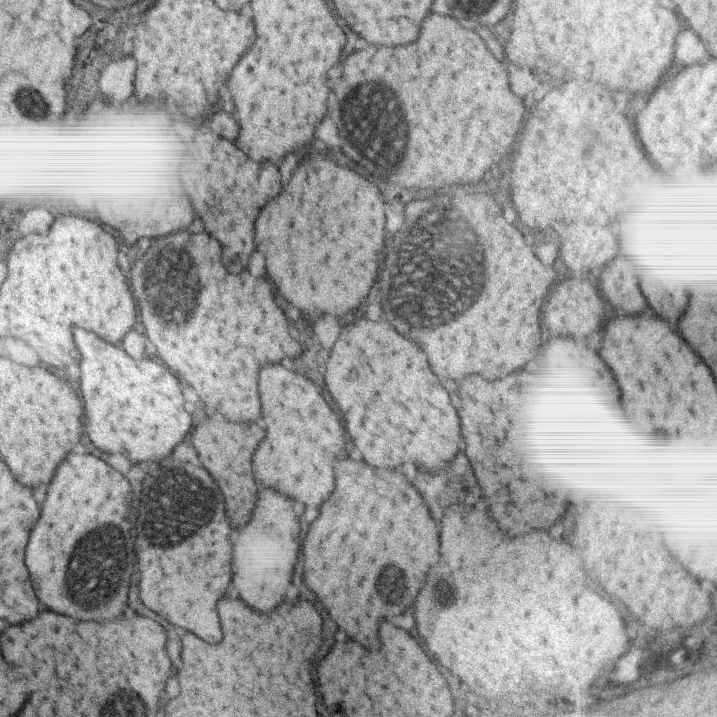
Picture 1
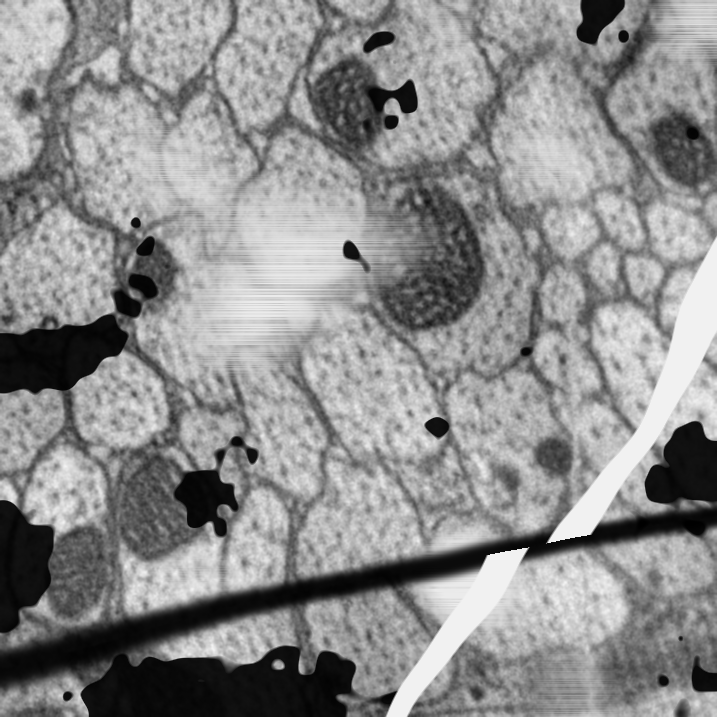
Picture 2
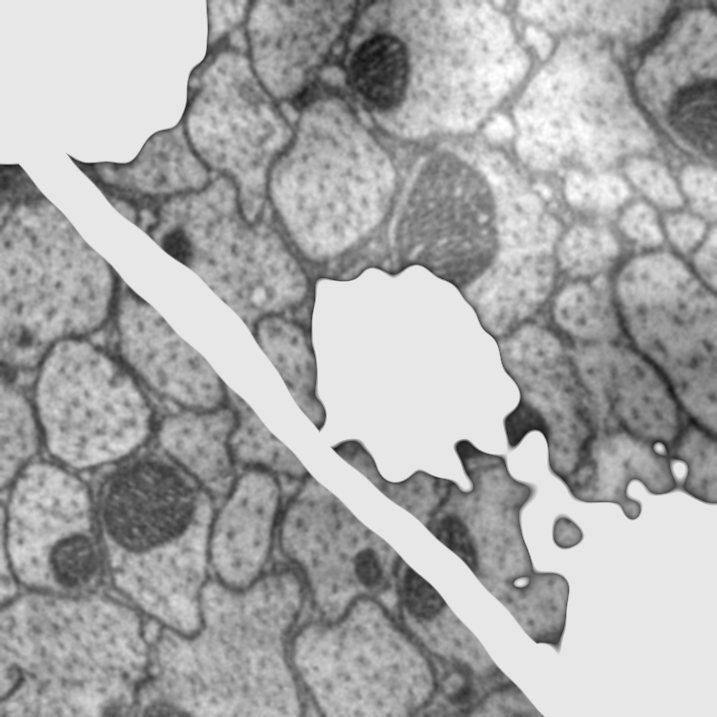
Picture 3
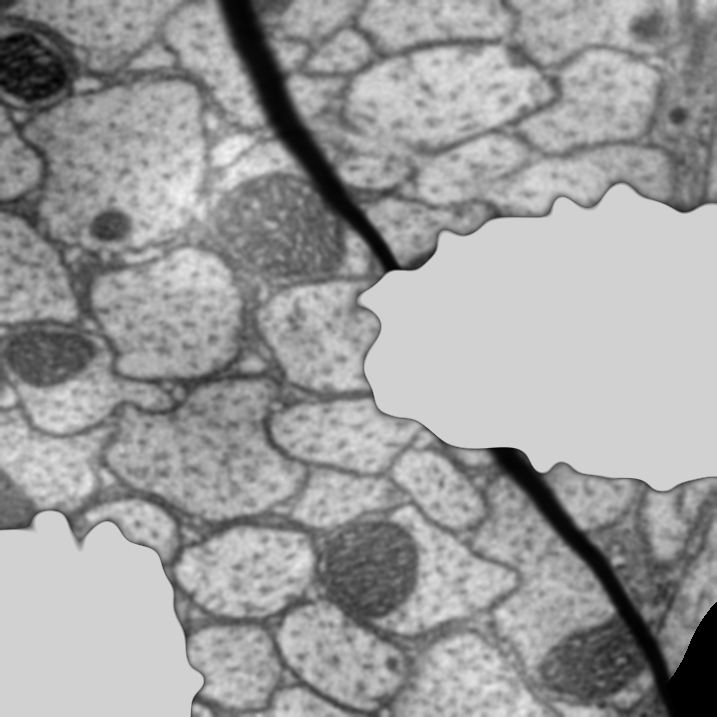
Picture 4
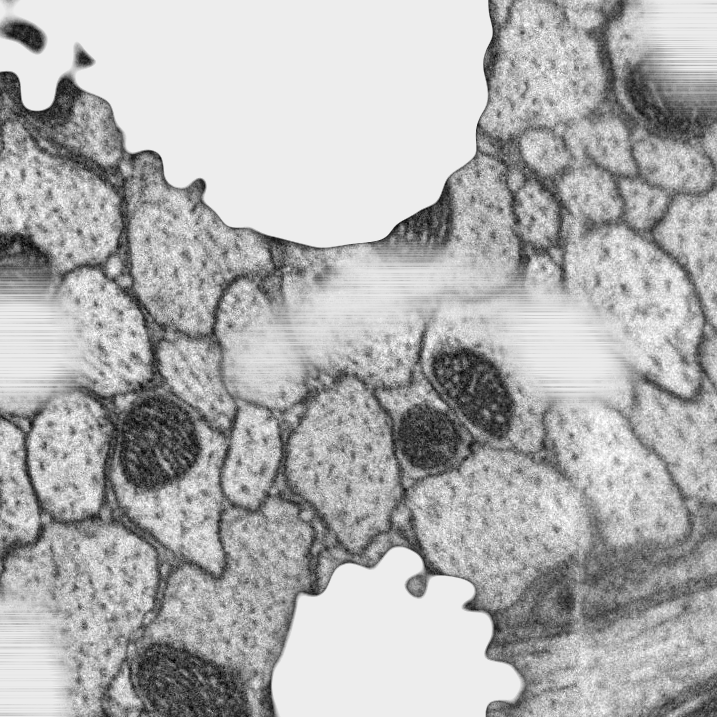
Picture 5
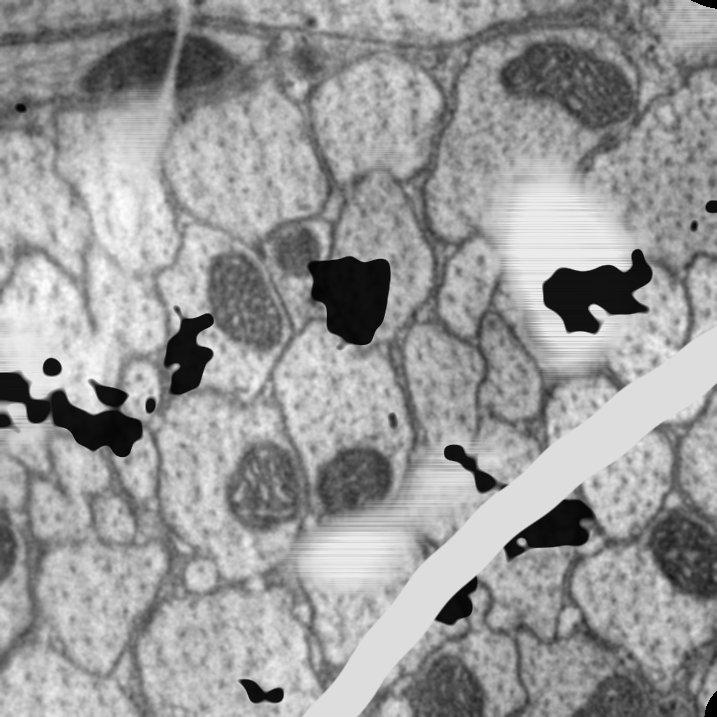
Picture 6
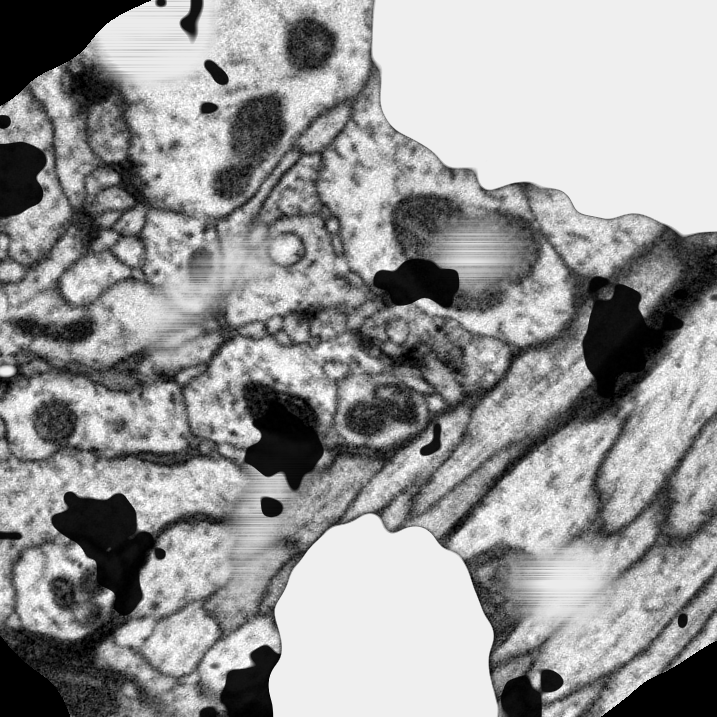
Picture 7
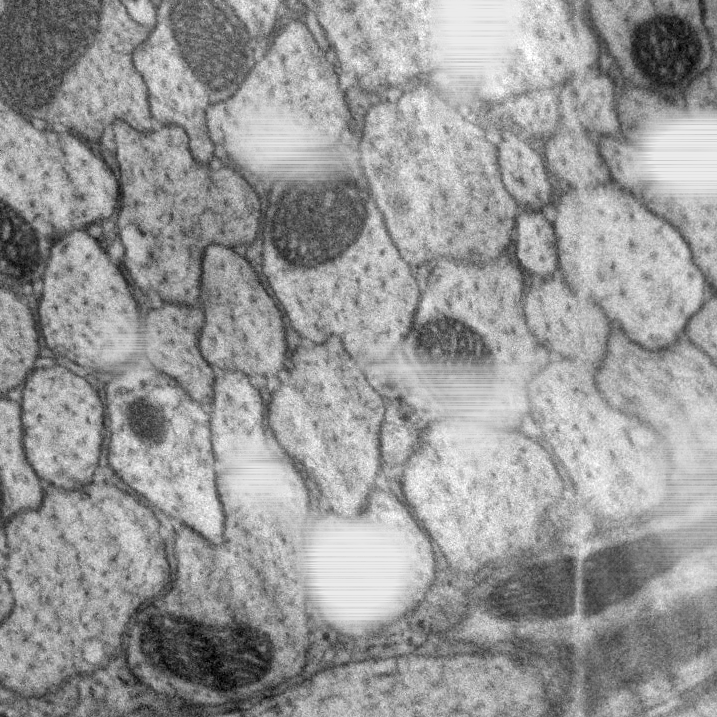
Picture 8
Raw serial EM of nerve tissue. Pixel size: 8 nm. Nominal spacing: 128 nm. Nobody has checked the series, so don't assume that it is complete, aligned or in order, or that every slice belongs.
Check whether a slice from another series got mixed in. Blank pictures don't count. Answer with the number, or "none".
7

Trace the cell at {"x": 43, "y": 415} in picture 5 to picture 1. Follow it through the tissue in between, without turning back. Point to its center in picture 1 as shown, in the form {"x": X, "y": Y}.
{"x": 80, "y": 557}

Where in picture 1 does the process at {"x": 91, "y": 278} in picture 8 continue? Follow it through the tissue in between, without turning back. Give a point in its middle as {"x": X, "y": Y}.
{"x": 134, "y": 407}

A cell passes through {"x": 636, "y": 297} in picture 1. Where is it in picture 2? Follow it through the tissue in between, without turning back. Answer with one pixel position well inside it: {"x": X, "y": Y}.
{"x": 606, "y": 269}

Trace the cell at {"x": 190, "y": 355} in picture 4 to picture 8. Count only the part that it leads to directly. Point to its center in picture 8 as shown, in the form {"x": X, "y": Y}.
{"x": 290, "y": 103}

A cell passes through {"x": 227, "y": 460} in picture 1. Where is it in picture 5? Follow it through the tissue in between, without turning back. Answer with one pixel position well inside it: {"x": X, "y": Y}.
{"x": 190, "y": 366}

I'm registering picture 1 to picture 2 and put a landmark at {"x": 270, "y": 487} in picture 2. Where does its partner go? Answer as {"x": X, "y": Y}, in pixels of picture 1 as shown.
{"x": 278, "y": 474}

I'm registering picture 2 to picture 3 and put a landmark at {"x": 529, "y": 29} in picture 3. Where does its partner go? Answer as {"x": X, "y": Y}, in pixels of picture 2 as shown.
{"x": 492, "y": 33}

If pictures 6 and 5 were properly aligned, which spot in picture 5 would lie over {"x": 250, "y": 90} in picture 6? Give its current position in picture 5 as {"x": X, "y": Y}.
{"x": 501, "y": 580}

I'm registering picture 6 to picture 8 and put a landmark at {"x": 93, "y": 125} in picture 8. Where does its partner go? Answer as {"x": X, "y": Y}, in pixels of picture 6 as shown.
{"x": 577, "y": 658}

